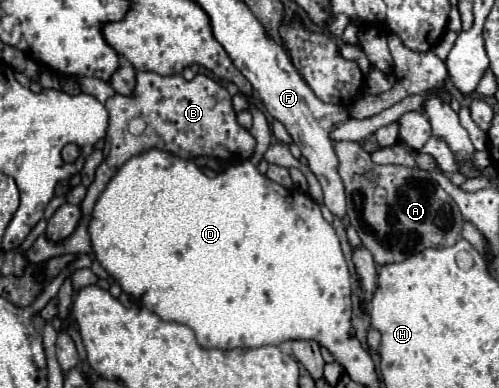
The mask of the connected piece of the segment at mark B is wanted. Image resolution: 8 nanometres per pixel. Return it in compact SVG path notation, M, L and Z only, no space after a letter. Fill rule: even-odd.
M136 72L134 94L130 98L116 94L108 98L106 104L108 104L110 126L104 142L104 162L98 166L96 178L90 184L88 194L80 206L84 212L84 218L80 226L74 230L74 234L60 244L48 242L46 236L38 236L36 242L26 252L22 252L30 264L40 264L60 254L88 254L92 250L92 244L88 238L88 220L90 220L88 212L94 208L98 196L102 194L110 178L116 174L116 170L136 154L156 146L164 152L176 154L186 160L194 160L198 156L212 156L228 164L240 164L248 160L254 152L256 140L250 136L248 130L244 130L236 122L236 112L232 110L232 100L226 88L222 88L220 84L216 84L214 80L202 74L198 74L192 82L186 82L182 76L160 76L156 72ZM136 116L146 120L146 130L140 136L132 136L128 132L128 122Z

